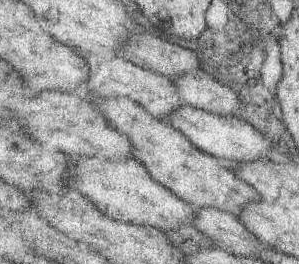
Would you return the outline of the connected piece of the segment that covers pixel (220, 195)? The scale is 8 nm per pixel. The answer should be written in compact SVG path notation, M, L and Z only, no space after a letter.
M123 97L105 99L99 107L103 115L131 139L137 159L146 165L153 179L176 193L184 202L194 207L214 207L241 217L246 207L261 201L261 193L245 179L241 179L232 164L199 149L173 124L149 115L143 109L144 105Z

